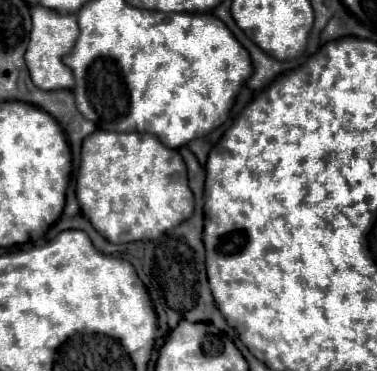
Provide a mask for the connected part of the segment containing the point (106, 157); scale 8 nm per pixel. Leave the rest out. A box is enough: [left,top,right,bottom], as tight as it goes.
[76,131,194,243]

